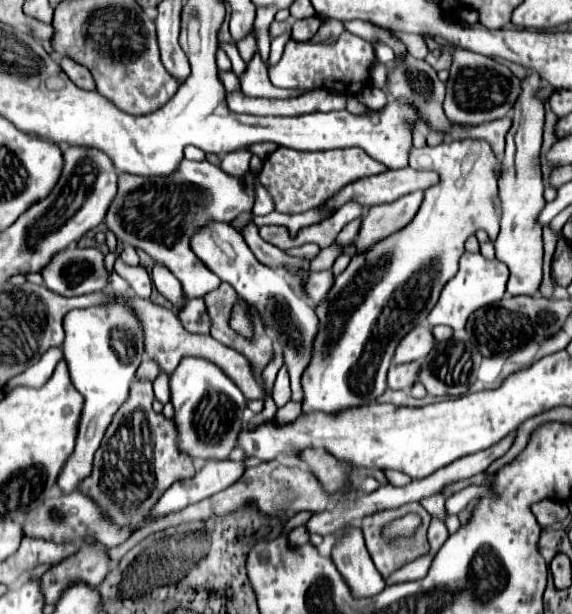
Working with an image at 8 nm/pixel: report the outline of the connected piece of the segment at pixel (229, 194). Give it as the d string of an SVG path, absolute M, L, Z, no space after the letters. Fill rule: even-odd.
M183 159L181 167L177 167L177 171L167 177L143 177L143 175L119 173L119 189L117 189L117 195L105 215L105 225L109 231L115 233L115 237L123 245L133 245L137 249L143 249L147 255L153 257L155 263L167 267L183 283L187 299L205 297L209 291L213 291L221 285L221 279L217 275L213 275L205 267L205 263L201 263L195 257L193 249L189 247L189 239L195 235L195 231L205 227L205 223L213 223L213 221L215 223L231 223L233 219L237 219L237 215L251 213L253 203L255 203L255 185L257 185L257 173L253 173L253 171L247 171L245 179L237 179L237 177L221 171L221 167L217 167L209 161L199 163L199 161L187 161L187 159Z

